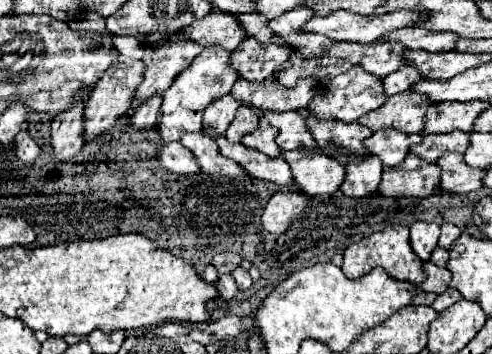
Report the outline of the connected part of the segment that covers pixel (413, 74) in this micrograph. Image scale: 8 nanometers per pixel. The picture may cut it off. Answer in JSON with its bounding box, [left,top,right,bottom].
[384,66,424,96]

